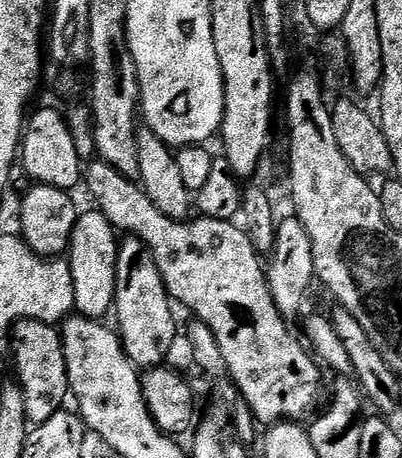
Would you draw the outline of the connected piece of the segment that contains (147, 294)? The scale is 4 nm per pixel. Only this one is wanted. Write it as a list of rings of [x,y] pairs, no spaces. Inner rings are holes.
[[[126,237],[119,246],[116,266],[114,313],[123,350],[139,368],[162,367],[175,340],[175,320],[170,294],[161,280],[151,251],[139,238]]]

